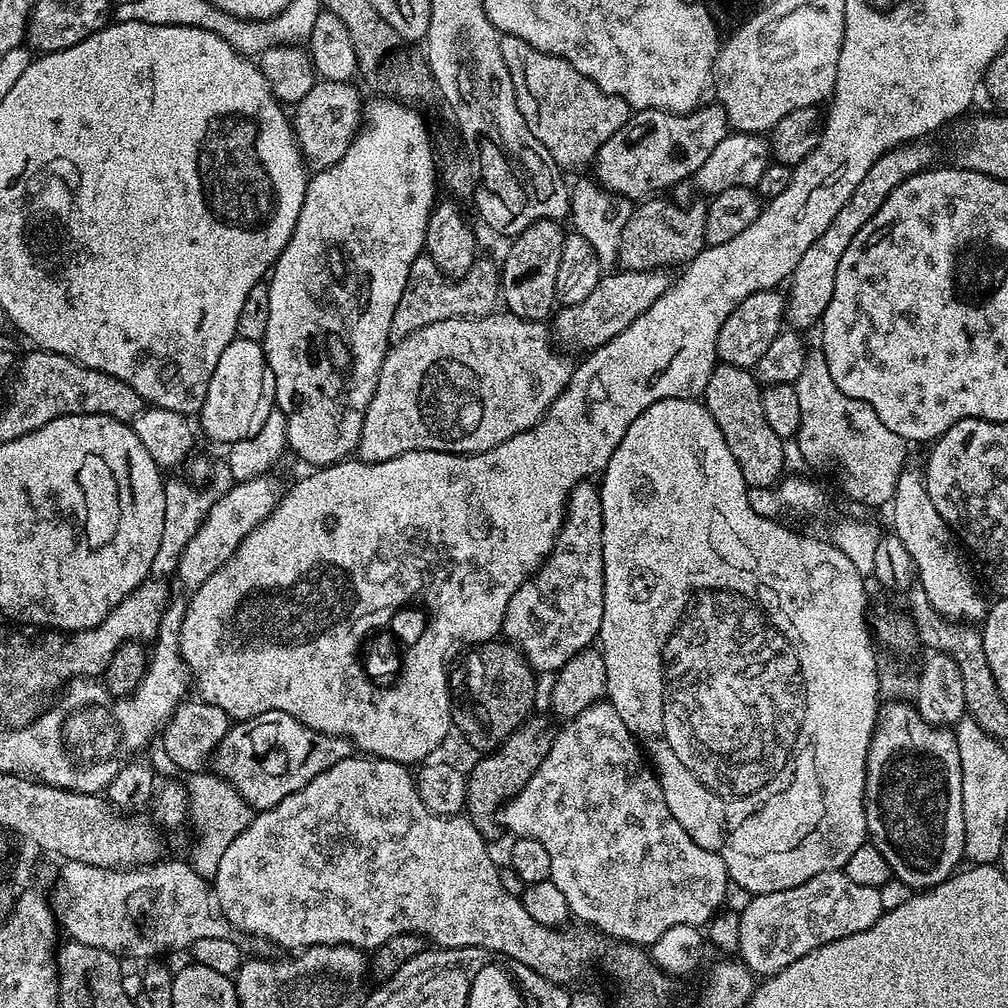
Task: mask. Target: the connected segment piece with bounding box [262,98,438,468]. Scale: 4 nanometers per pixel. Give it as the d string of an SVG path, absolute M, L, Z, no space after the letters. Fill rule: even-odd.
M372 98L362 108L362 120L356 137L342 158L328 168L321 168L308 181L308 189L298 214L290 240L270 269L267 281L270 294L270 318L266 321L266 334L263 338L264 353L268 359L270 370L276 379L275 407L285 415L288 423L287 447L296 451L306 463L316 468L327 468L330 464L339 464L349 459L360 447L360 431L364 421L364 412L368 408L370 398L376 389L378 374L382 370L384 355L390 347L390 326L394 318L394 310L402 298L402 290L406 290L406 282L410 278L410 266L424 252L424 235L428 225L428 216L432 213L433 204L437 203L436 186L438 188L438 156L432 153L432 136L424 125L424 120L411 108L408 102L399 99Z

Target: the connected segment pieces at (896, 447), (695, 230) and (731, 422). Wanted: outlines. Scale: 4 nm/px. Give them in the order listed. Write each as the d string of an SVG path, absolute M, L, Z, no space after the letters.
M811 351L805 357L802 374L793 385L795 393L798 394L800 410L800 426L794 437L794 445L796 444L801 458L814 468L820 468L830 462L838 464L842 470L842 490L850 499L864 506L887 505L891 503L894 490L897 488L898 476L907 465L908 442L887 429L869 403L842 394L842 390L838 390L838 386L834 385L823 351L815 351Z
M648 198L637 203L620 235L622 245L618 264L621 269L647 270L650 268L671 269L671 264L683 266L700 253L706 246L704 230L708 209L703 199L696 200L689 208L671 204L664 198Z
M717 363L710 374L702 400L708 413L718 424L722 436L726 438L726 444L742 470L743 480L749 488L775 487L786 472L786 444L767 424L759 381L749 369L729 364Z

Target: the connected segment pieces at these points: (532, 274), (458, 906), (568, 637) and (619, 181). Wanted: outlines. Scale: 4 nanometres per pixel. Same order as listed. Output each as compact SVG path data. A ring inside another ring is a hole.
M538 220L511 237L504 269L501 267L498 272L498 292L503 307L518 318L544 322L557 307L558 262L562 262L562 242L566 235L565 229L560 227L555 220Z
M353 754L342 762L330 766L330 770L318 774L318 778L314 778L306 786L302 786L302 790L278 802L278 806L253 815L246 830L242 830L242 834L238 834L234 842L230 842L226 854L222 854L222 862L218 862L214 881L216 901L220 903L222 914L232 924L233 929L240 931L241 928L252 936L260 936L256 938L284 948L280 950L303 950L312 948L315 944L345 944L351 948L375 950L389 942L395 935L413 932L414 935L423 936L437 948L484 948L493 954L501 952L502 955L509 956L509 961L530 966L530 970L542 974L542 978L550 982L561 986L571 985L571 980L578 979L591 966L592 960L599 958L601 933L588 926L551 928L543 925L542 922L534 922L534 918L530 918L530 914L526 912L523 899L510 894L510 890L502 886L500 868L492 861L492 856L484 844L487 844L486 837L473 826L467 815L439 816L429 813L426 806L422 806L422 798L416 789L413 773L405 765L393 760L361 758Z
M601 501L592 509L592 524L592 536L572 536L568 548L557 547L506 606L503 639L515 644L537 673L559 672L574 654L584 651L599 637L604 610Z
M716 102L705 103L692 112L642 108L633 111L622 130L618 130L618 134L610 137L598 150L594 161L595 179L601 188L636 202L663 193L660 192L663 188L680 184L687 176L688 179L695 177L702 162L710 158L714 146L729 135L728 119Z

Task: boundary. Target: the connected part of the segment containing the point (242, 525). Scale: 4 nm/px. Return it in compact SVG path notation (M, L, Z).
M262 475L253 480L233 483L232 488L213 503L204 524L190 539L179 559L178 579L188 590L200 588L202 582L217 572L240 549L241 542L275 510L282 492L276 489L274 481L268 479L267 475Z

